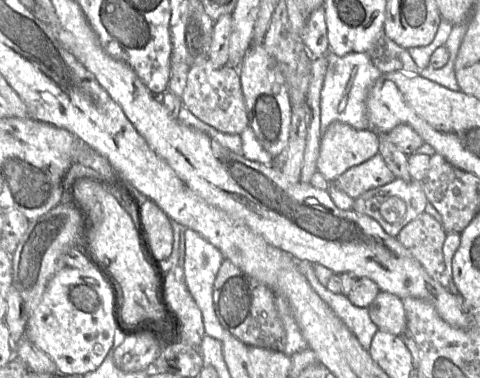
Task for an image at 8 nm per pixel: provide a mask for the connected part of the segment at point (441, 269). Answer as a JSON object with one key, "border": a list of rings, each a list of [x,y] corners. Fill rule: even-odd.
{"border":[[[424,212],[406,225],[397,239],[433,279],[448,289],[449,279],[443,256],[446,237],[447,233],[442,224]]]}

